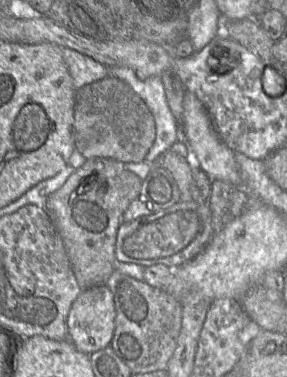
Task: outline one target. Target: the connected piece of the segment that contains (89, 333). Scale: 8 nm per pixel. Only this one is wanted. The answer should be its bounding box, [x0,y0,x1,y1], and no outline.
[67,285,115,355]

